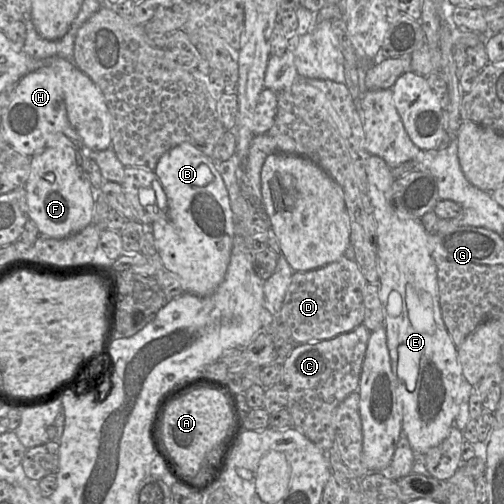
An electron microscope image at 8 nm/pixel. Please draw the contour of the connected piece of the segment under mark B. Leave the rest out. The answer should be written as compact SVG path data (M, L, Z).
M188 142L164 153L153 170L167 197L167 207L151 226L163 266L182 280L185 293L211 294L223 281L236 234L236 220L216 162Z

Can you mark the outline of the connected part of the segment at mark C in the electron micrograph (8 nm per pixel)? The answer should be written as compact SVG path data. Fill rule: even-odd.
M363 325L333 338L316 342L296 344L282 362L282 380L288 393L286 408L292 417L292 426L301 431L309 440L327 452L335 443L334 411L352 392L357 391L362 364L370 331Z

